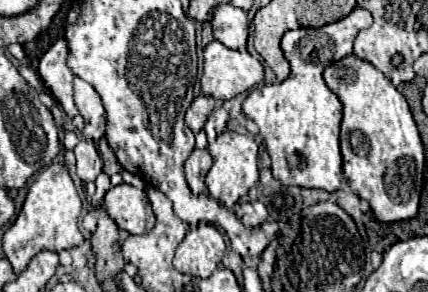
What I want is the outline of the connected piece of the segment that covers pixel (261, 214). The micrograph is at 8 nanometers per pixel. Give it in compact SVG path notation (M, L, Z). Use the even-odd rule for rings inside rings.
M248 201L248 203L236 207L236 217L246 227L258 227L258 225L262 225L266 221L268 211L266 211L264 203L260 203L260 201Z

